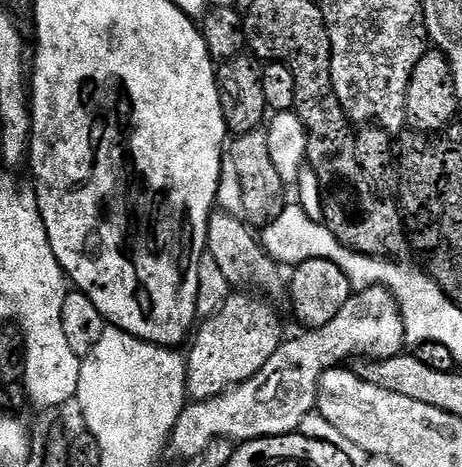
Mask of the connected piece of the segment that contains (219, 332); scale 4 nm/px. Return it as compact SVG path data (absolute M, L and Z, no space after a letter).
M232 293L220 311L199 324L191 340L192 348L186 351L189 400L209 399L245 383L266 365L266 361L270 361L270 357L274 357L281 343L285 342L286 334L271 306L275 307L259 294Z

